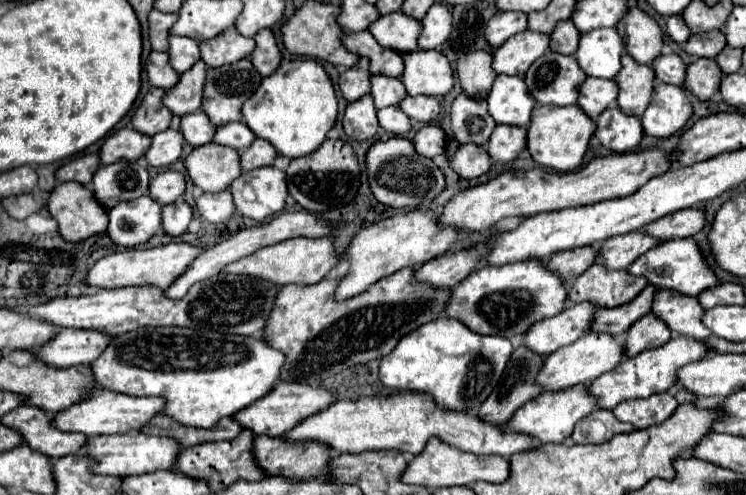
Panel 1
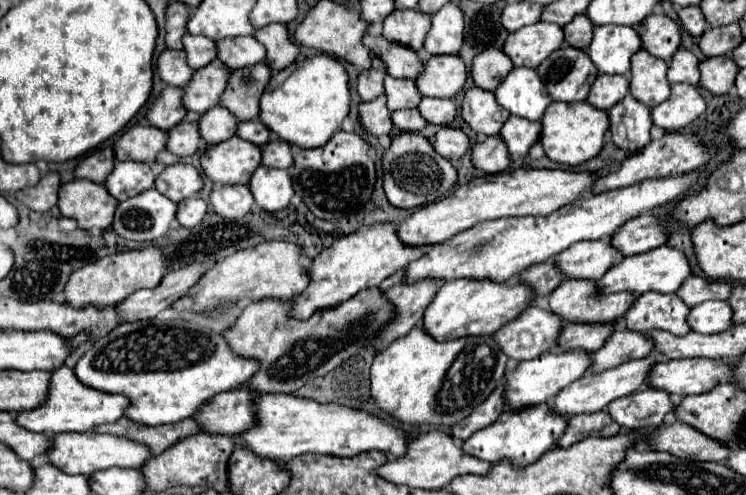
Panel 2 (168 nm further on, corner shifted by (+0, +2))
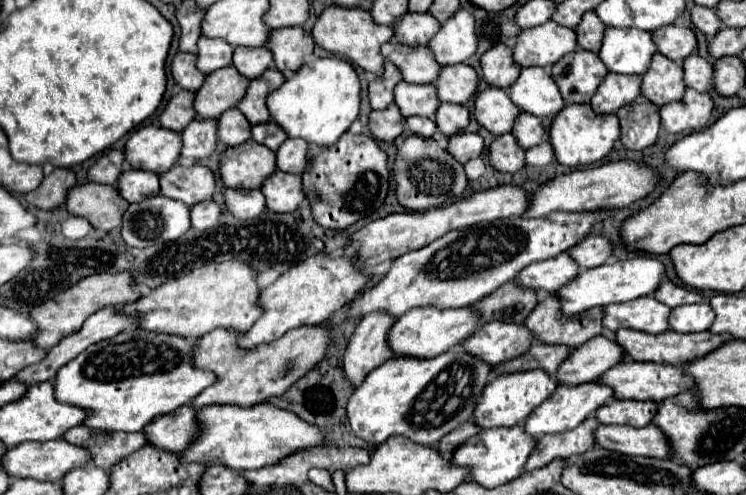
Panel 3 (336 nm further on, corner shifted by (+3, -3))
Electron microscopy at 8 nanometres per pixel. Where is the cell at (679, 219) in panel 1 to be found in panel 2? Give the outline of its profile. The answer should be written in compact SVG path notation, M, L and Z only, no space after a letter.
M641 215L627 221L609 237L609 243L625 257L651 251L655 247L661 247L665 241L667 235L663 227L655 217L649 215Z

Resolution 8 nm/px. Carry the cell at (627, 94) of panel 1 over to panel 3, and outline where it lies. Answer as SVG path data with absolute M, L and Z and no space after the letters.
M654 54L648 70L642 74L642 96L658 108L682 98L684 80L682 64L668 60L662 54Z

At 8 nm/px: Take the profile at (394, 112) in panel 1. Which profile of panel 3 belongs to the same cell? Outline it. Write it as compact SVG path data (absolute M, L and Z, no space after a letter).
M412 116L412 118L406 118L406 128L412 132L412 134L418 134L418 136L432 136L436 132L436 124L430 120L430 118L422 118L422 116Z

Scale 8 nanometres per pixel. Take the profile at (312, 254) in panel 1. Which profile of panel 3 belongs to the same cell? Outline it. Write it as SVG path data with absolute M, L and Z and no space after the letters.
M220 262L196 268L180 278L166 282L152 290L148 296L122 308L126 314L136 314L138 324L144 330L178 334L184 338L202 338L214 328L232 328L246 332L260 318L264 308L260 306L260 286L256 282L256 270L244 262Z

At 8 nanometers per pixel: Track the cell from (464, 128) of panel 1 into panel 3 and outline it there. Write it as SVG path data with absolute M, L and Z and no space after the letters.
M486 88L476 94L474 118L480 126L484 126L494 136L510 132L518 112L520 110L512 106L512 100L508 98L506 90Z

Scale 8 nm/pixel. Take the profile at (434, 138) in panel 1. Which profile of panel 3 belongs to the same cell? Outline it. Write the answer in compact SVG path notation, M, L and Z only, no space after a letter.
M458 132L448 138L448 152L452 158L458 162L468 162L470 158L478 158L484 148L484 142L478 134L468 134L468 132Z

